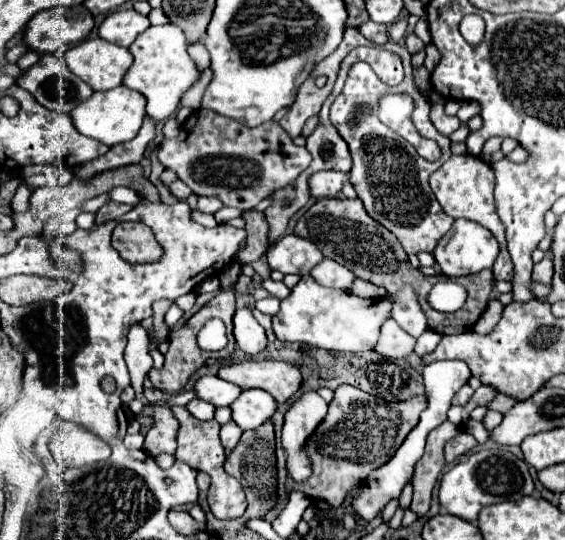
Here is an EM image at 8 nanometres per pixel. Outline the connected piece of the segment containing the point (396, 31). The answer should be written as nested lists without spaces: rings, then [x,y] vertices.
[[[403,17],[400,20],[396,20],[390,27],[389,27],[389,35],[392,40],[398,42],[405,38],[407,26],[408,26],[408,17]]]

